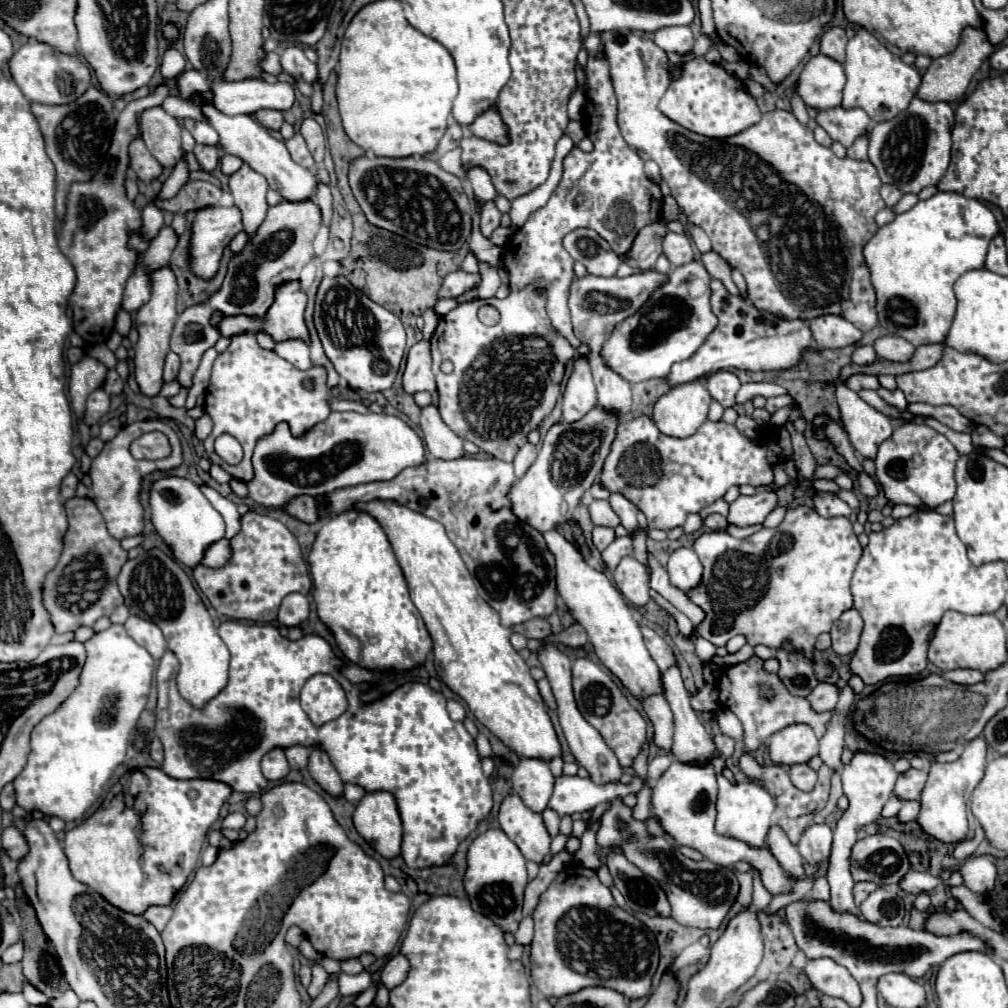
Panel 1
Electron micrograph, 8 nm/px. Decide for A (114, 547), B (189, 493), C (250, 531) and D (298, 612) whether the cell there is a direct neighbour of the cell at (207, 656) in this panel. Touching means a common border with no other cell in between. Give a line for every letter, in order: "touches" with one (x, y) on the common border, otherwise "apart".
A: touches (118, 574)
B: touches (178, 562)
C: touches (199, 591)
D: apart

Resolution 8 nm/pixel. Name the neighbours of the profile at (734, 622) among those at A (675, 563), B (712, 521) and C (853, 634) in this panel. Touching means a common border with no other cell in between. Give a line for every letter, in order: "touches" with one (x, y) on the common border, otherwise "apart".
A: touches (702, 567)
B: touches (715, 530)
C: touches (840, 616)

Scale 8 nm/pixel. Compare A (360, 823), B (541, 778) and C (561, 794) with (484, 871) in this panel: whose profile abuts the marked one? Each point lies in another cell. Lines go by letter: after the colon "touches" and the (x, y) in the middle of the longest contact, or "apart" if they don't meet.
A: apart
B: apart
C: apart

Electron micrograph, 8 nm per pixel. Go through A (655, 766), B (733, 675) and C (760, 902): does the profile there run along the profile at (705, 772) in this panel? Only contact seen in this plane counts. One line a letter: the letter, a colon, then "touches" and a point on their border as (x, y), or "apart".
A: touches (663, 773)
B: apart
C: touches (762, 882)

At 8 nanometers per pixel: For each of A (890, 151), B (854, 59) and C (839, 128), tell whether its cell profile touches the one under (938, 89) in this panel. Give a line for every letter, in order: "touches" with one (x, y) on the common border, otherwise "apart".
A: touches (935, 100)
B: touches (920, 84)
C: apart

